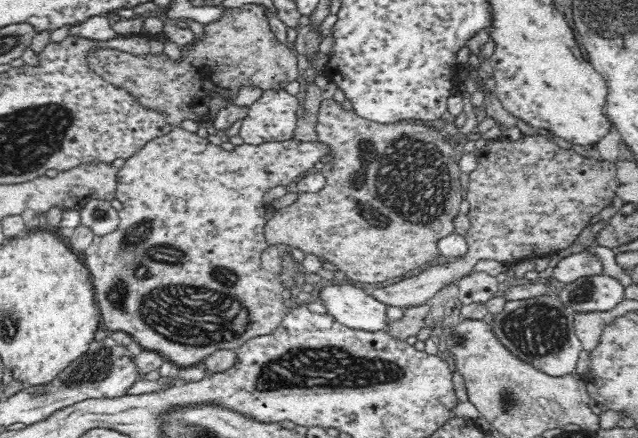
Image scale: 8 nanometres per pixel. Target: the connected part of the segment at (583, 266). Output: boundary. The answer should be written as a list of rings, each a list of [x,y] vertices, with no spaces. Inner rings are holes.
[[[589,247],[561,259],[554,268],[554,276],[558,282],[569,285],[579,278],[603,275],[601,259],[590,252]]]

